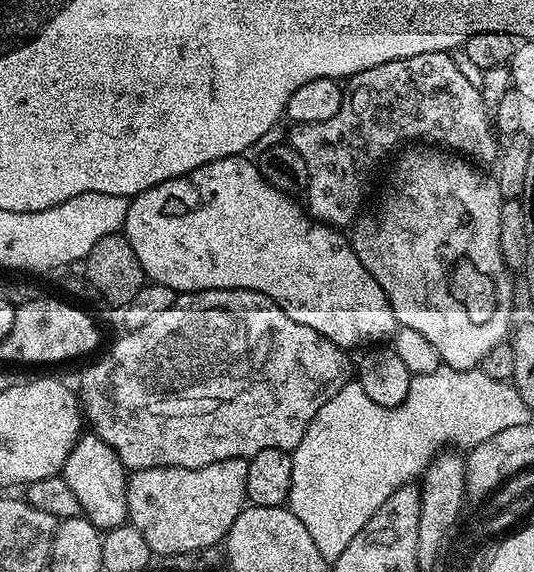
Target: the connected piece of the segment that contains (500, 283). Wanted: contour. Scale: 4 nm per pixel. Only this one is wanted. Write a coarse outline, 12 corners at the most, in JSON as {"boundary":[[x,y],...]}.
{"boundary":[[397,162],[351,245],[452,370],[510,337],[496,177]]}

